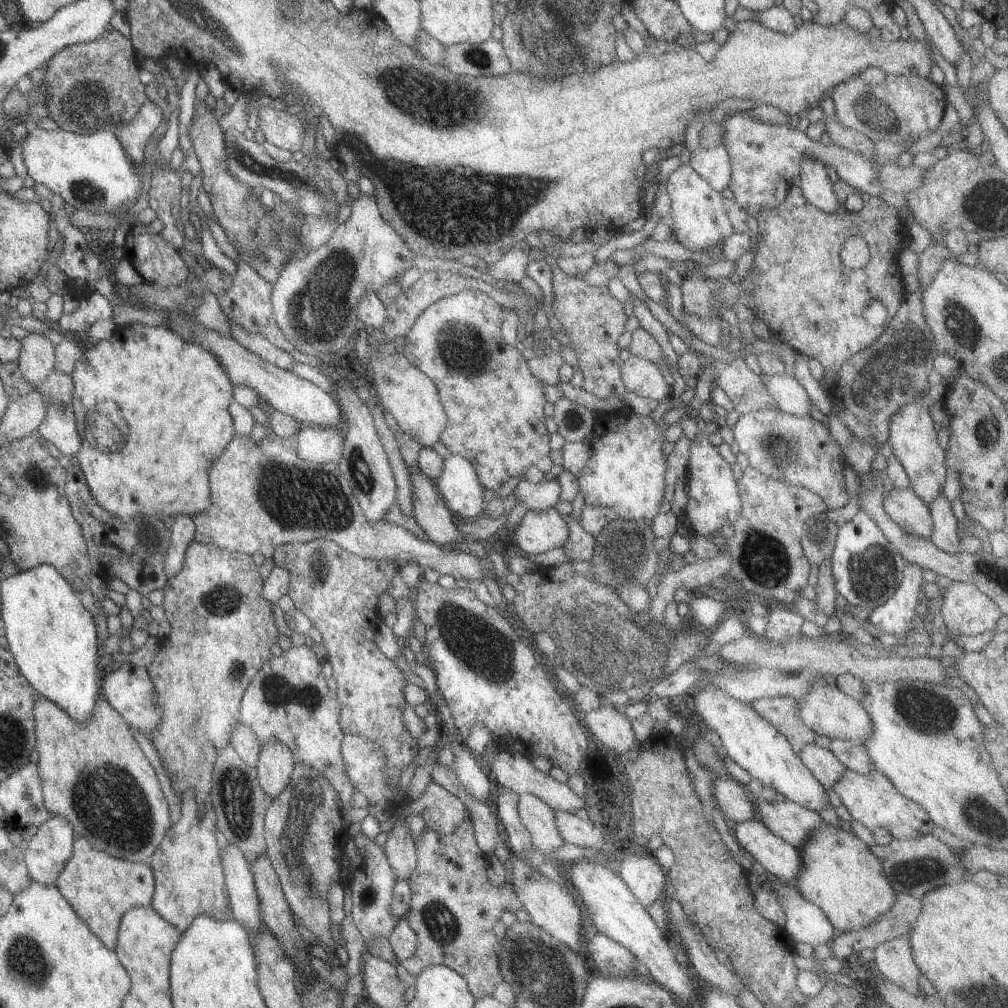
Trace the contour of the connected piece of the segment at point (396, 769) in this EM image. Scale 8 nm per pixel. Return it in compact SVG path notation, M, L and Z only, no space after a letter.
M327 540L277 546L271 550L271 560L275 566L289 570L287 596L295 610L303 612L321 634L321 646L327 652L327 662L333 666L331 678L337 682L335 694L341 704L341 732L373 740L385 754L387 782L397 786L399 772L411 762L419 748L417 740L401 722L401 712L407 704L403 696L407 682L395 662L383 656L371 640L377 624L381 624L381 616L375 612L379 596L397 574L397 564L365 560Z

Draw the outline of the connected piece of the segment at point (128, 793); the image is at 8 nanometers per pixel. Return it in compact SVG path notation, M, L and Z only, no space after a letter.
M99 694L99 698L97 698L93 710L91 710L91 714L89 714L83 722L73 720L61 706L53 704L51 700L47 700L47 698L43 698L43 696L37 696L35 702L33 702L33 720L35 720L35 752L37 752L37 756L39 756L39 758L37 758L37 772L39 772L39 778L41 778L43 806L51 812L51 816L63 816L65 820L69 820L71 826L73 826L73 832L75 832L73 836L75 836L75 838L85 836L85 838L93 844L93 848L97 848L97 850L101 850L101 852L105 852L105 854L109 854L109 856L115 856L115 858L121 858L121 860L129 860L129 862L139 862L139 864L147 862L149 856L157 850L159 842L165 838L165 832L171 828L171 822L169 822L169 812L167 812L169 806L167 806L167 802L165 802L165 798L163 798L163 794L161 794L161 790L159 790L157 778L155 778L155 774L153 774L153 768L151 768L151 764L145 760L145 756L143 756L143 752L141 752L141 746L137 746L131 728L129 728L129 726L119 718L119 714L105 702L103 694Z

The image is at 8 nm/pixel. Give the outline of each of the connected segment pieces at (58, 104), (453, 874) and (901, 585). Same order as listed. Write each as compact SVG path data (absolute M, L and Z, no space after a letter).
M115 30L99 34L91 42L61 48L57 54L53 54L53 58L45 62L47 68L45 68L43 84L47 88L47 102L45 102L43 114L51 118L59 126L59 130L67 130L67 132L83 134L83 136L93 134L95 130L111 128L117 122L129 122L145 102L151 102L143 92L145 86L137 78L137 72L141 66L137 64L133 52L135 48L131 46L131 40L123 38Z
M469 818L447 836L425 828L415 840L415 856L417 864L409 878L411 906L405 918L417 934L417 946L413 956L397 962L397 966L405 968L413 978L431 964L447 966L465 980L475 998L491 996L493 988L503 982L497 970L497 942L491 928L505 912L523 910L515 888L509 882L493 886L485 878L487 854L479 850Z
M899 560L899 576L895 594L891 594L883 606L877 606L873 612L863 614L867 624L873 624L881 632L889 632L895 638L905 642L903 634L911 634L913 610L919 604L919 586L925 584L925 570Z

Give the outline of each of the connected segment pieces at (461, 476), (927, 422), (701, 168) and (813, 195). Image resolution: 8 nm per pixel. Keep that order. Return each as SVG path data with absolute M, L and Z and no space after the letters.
M451 454L445 458L433 484L451 514L461 516L465 522L485 516L485 490L477 480L475 468L463 456Z
M915 396L911 402L899 406L899 410L889 420L889 436L887 442L893 450L893 456L897 462L901 462L905 474L909 476L911 490L929 504L941 490L945 490L945 450L937 444L937 432L933 430L933 418L929 414L929 398L927 396Z
M695 146L691 150L689 166L715 190L723 192L729 186L731 180L731 162L727 156L725 146L715 146L715 148L703 148Z
M803 158L799 162L799 188L813 208L819 208L825 214L837 210L837 196L833 192L833 182L829 182L827 166L821 160Z

